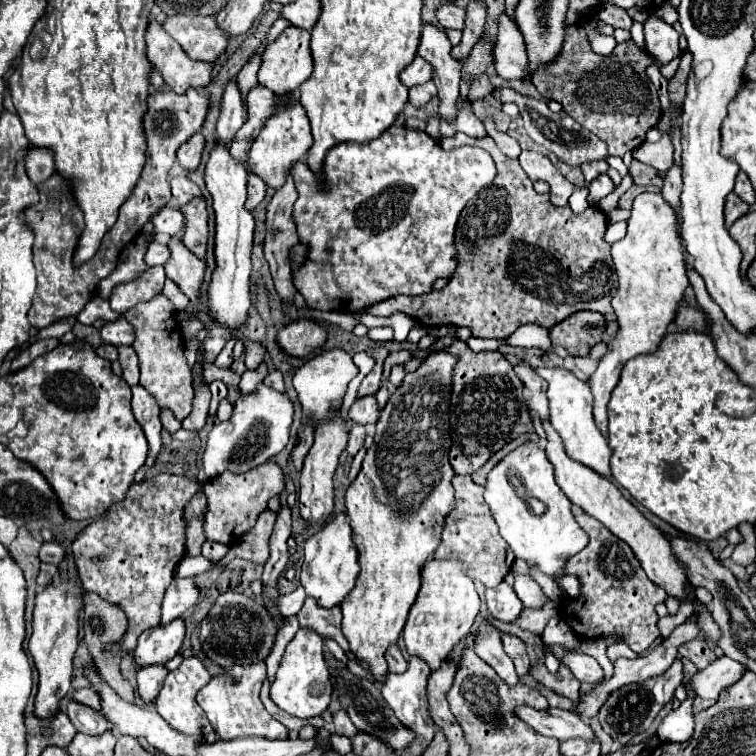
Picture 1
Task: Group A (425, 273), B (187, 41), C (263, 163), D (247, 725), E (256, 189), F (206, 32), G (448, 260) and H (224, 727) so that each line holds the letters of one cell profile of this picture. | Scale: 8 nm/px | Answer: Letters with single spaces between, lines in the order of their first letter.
A G
B F
C
D H
E

